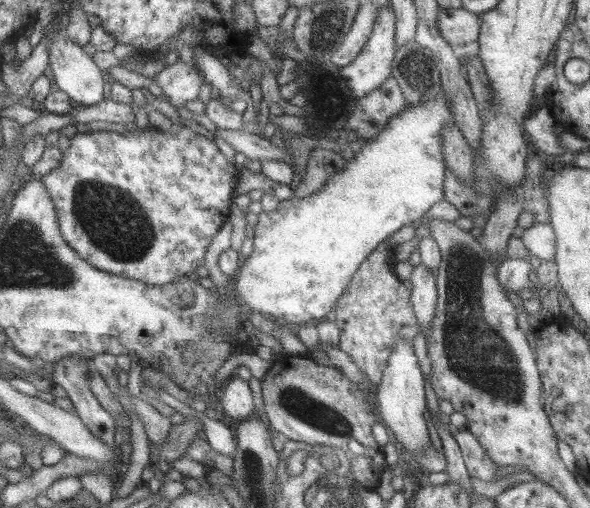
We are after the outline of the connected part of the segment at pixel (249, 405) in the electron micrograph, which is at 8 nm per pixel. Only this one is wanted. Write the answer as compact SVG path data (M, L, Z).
M239 376L229 378L223 385L221 405L225 414L241 422L257 415L255 408L255 394L251 384Z

